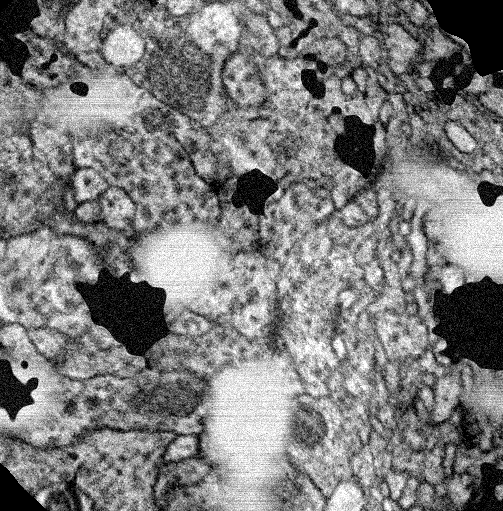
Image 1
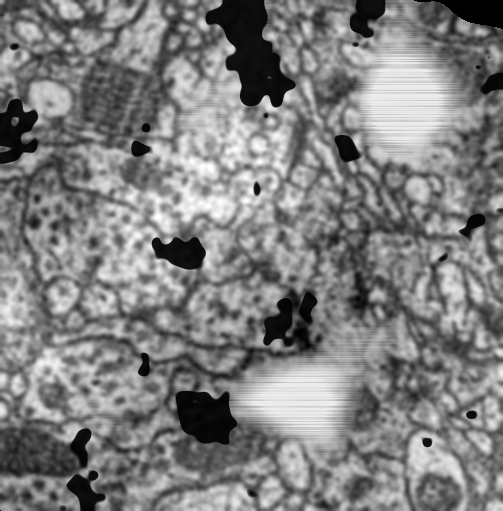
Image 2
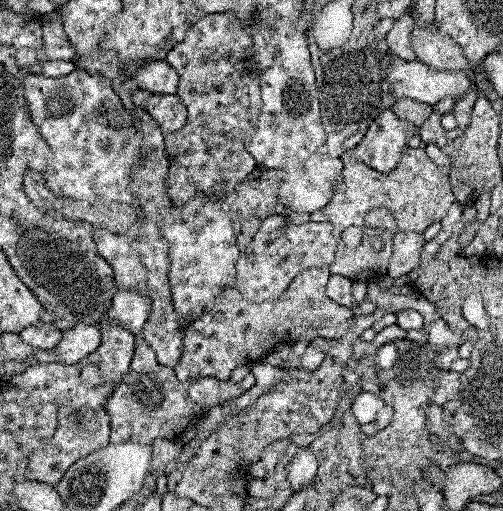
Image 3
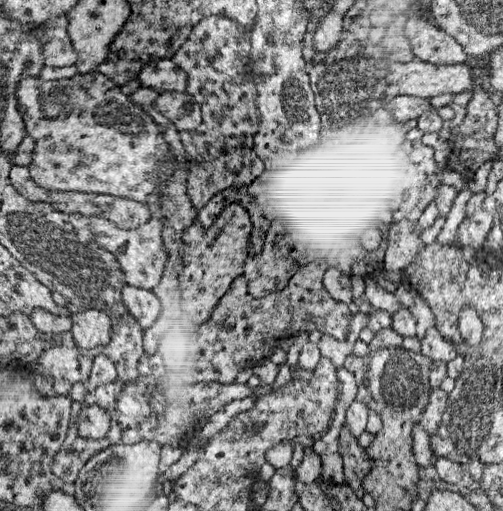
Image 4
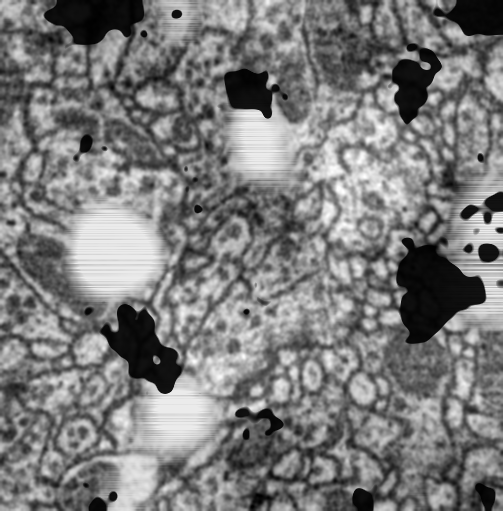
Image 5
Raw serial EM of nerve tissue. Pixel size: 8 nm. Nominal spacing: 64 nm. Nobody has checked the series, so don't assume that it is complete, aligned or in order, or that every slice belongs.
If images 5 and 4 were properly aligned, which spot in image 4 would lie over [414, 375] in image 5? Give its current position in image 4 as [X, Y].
[398, 406]

